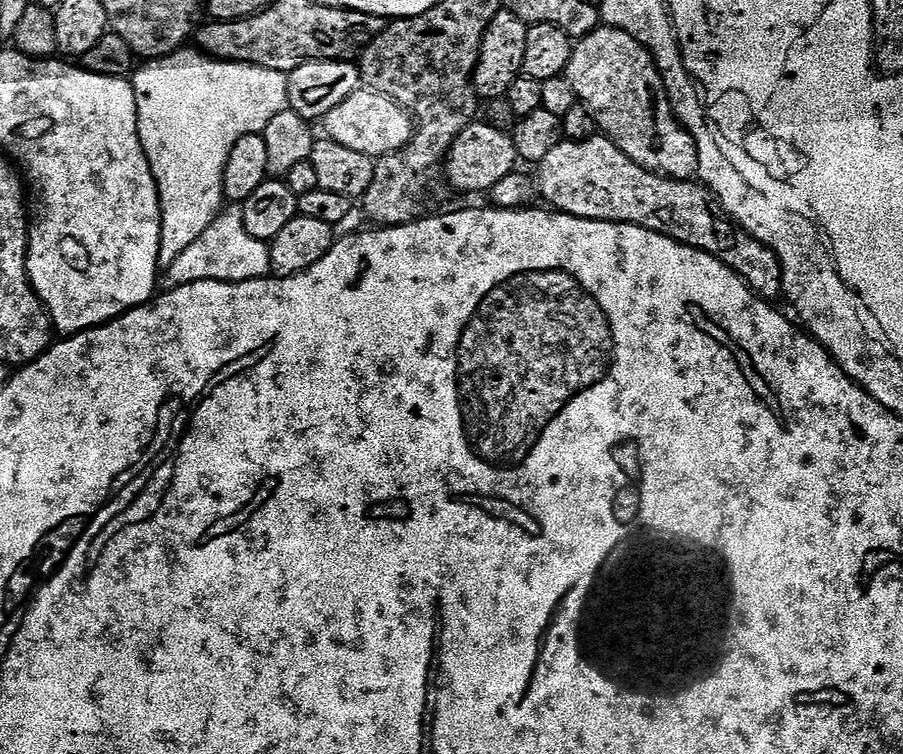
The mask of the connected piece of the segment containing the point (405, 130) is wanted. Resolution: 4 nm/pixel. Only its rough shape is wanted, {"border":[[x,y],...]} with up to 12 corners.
{"border":[[357,90],[323,135],[373,158],[408,145],[414,121],[380,92]]}

